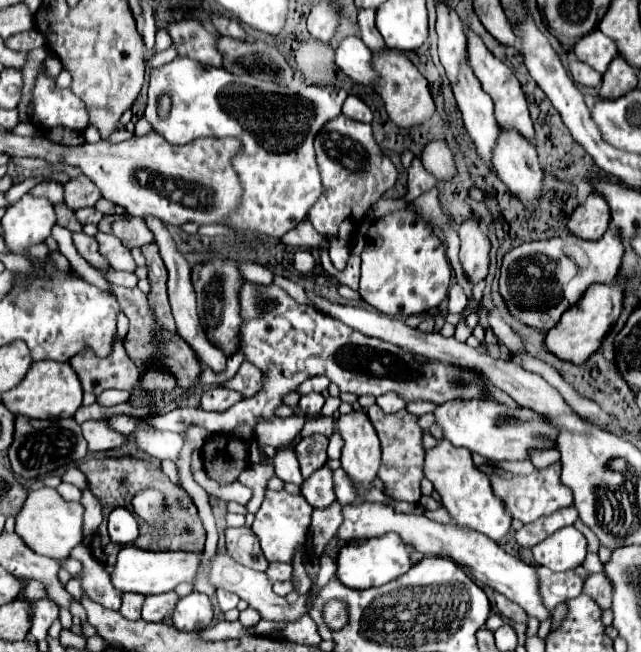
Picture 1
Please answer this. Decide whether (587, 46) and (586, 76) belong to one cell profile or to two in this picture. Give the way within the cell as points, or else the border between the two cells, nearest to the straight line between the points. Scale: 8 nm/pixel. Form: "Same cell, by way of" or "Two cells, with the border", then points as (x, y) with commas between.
Two cells, with the border (571, 54), (575, 56), (575, 58), (578, 58), (580, 61), (590, 64), (590, 67), (593, 67), (596, 71), (599, 71), (602, 74)

